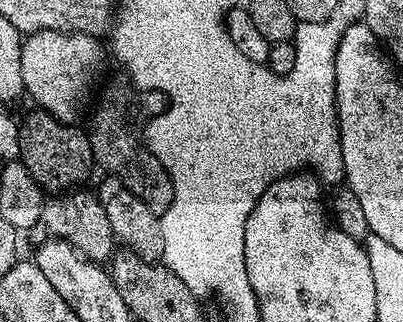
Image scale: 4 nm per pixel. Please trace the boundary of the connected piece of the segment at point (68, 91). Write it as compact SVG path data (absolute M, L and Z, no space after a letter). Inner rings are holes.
M58 30L31 32L23 40L21 49L21 77L24 78L25 92L37 102L35 104L41 110L48 112L62 123L77 124L80 121L78 119L89 112L91 103L103 86L108 61L110 62L109 52L97 36Z

